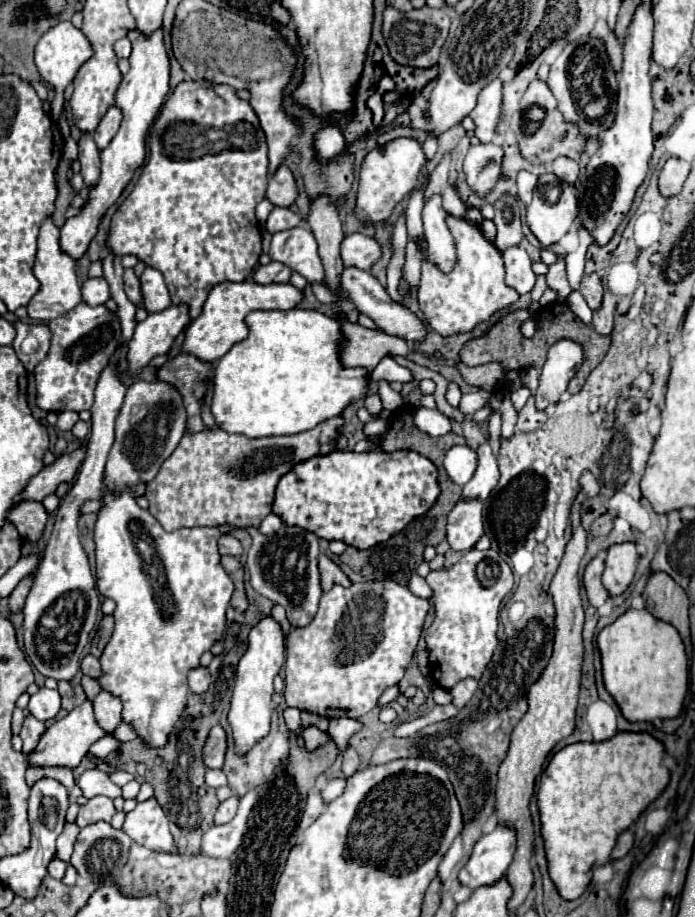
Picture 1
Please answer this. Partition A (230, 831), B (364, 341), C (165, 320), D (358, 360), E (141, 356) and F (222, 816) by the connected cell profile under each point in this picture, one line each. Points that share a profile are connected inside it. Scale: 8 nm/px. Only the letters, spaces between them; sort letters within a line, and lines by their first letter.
A
B D
C E
F

